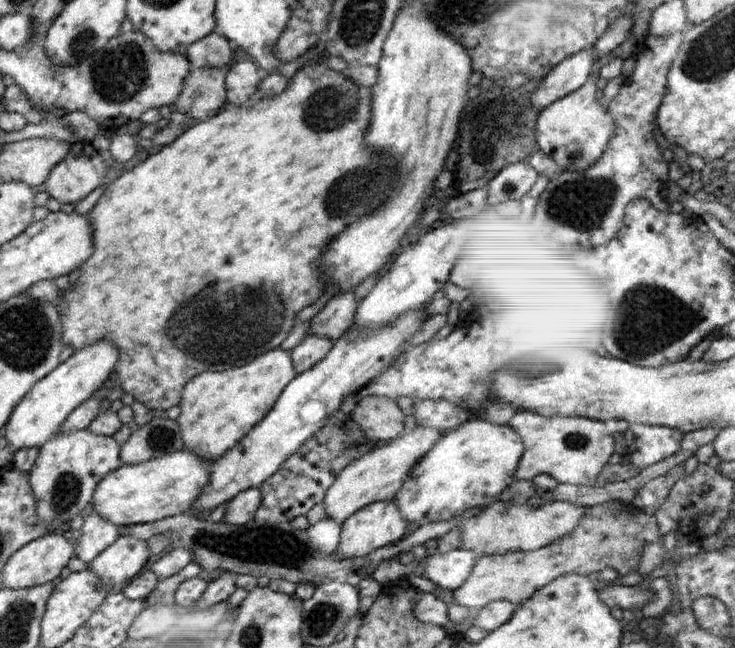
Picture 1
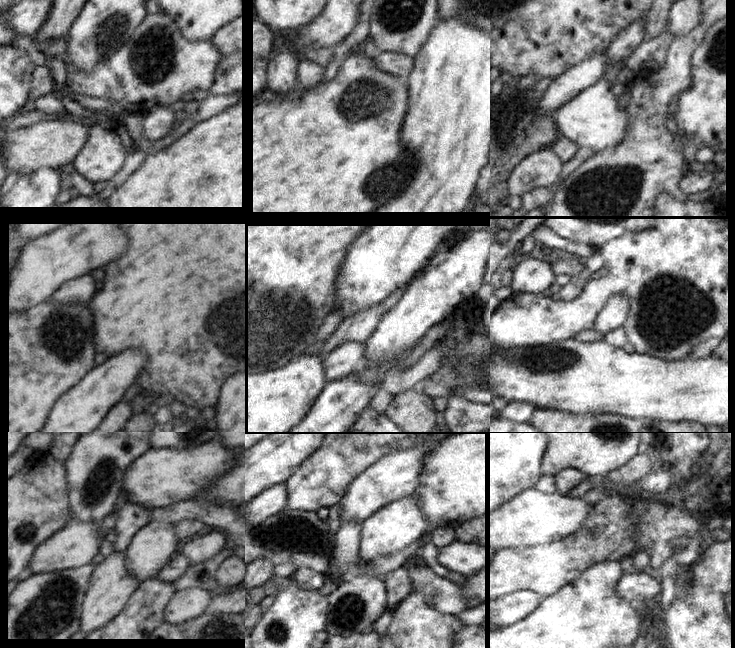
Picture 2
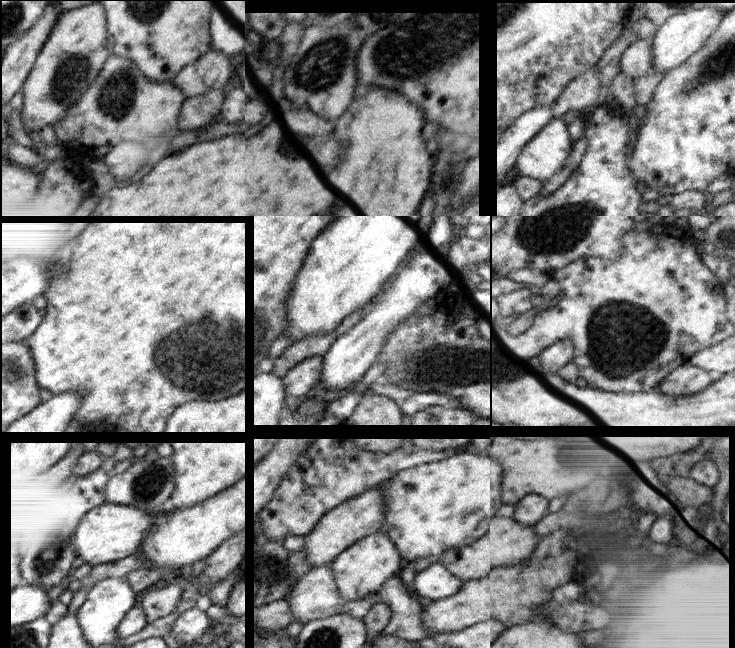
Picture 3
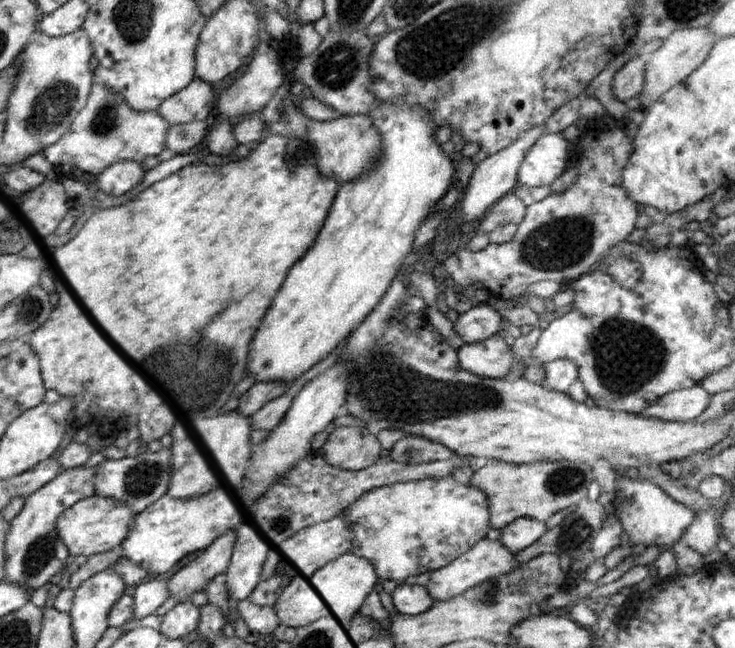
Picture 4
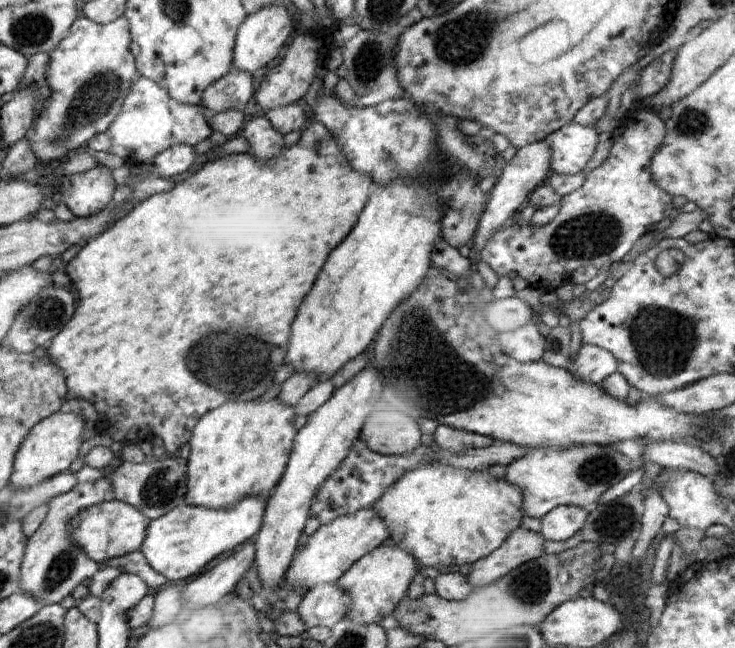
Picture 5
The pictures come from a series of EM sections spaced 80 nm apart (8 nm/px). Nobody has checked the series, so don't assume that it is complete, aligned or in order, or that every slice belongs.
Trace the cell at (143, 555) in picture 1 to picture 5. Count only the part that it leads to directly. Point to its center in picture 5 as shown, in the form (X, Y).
(127, 590)

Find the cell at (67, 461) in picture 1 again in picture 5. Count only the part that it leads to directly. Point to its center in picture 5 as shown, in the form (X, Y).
(54, 564)

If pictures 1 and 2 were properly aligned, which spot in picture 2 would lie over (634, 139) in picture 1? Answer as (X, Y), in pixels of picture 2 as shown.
(658, 128)

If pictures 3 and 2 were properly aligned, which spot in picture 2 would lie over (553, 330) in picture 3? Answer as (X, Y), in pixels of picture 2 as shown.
(602, 300)

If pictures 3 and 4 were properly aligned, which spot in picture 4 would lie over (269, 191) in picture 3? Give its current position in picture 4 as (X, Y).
(269, 201)

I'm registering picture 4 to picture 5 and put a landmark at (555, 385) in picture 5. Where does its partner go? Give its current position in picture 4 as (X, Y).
(517, 399)

